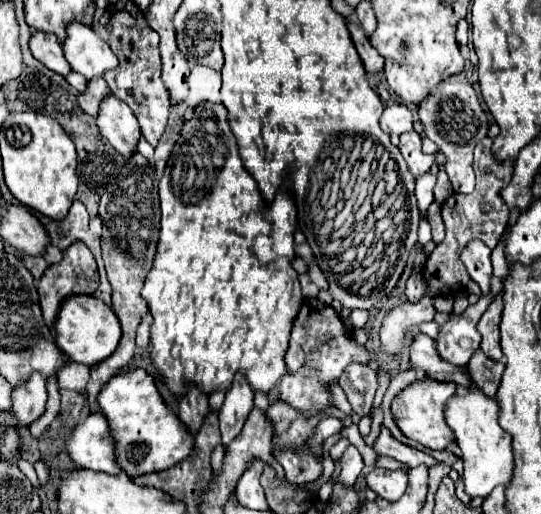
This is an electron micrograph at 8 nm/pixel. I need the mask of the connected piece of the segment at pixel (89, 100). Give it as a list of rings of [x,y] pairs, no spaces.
[[[94,77],[92,81],[88,81],[88,89],[78,97],[78,103],[80,103],[80,107],[82,107],[88,115],[96,117],[96,115],[98,115],[98,109],[100,109],[100,103],[102,103],[108,95],[110,95],[110,89],[108,89],[106,81],[104,81],[102,77]]]

